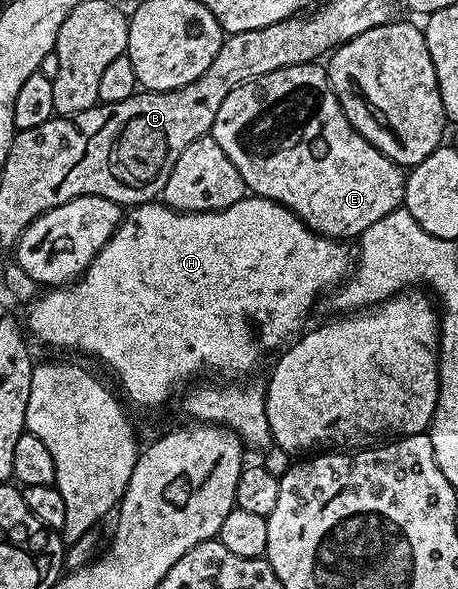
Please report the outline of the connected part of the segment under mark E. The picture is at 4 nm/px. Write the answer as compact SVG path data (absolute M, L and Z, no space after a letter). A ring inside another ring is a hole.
M305 62L301 66L284 66L239 84L219 104L211 136L227 152L231 164L239 168L246 191L286 206L303 224L327 238L356 239L375 220L383 220L405 201L406 171L355 132L331 88L324 65Z

